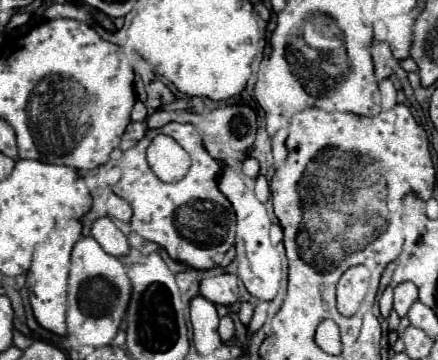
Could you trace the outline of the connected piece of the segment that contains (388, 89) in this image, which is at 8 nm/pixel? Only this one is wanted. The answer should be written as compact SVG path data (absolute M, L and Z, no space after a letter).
M382 78L378 82L378 86L380 86L380 94L382 94L382 106L384 108L396 106L396 88L394 88L392 80L390 78Z

